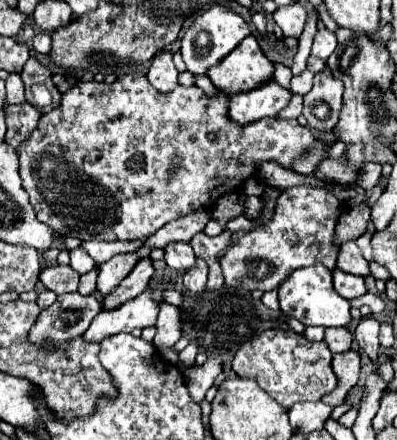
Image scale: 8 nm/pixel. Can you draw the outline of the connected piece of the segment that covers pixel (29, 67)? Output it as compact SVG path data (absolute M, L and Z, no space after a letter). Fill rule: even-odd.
M34 56L28 58L28 62L24 64L24 70L22 70L22 82L24 82L24 88L26 88L26 100L28 100L28 102L32 102L32 92L30 92L30 88L32 88L34 84L46 84L48 90L50 90L50 94L54 96L54 106L58 106L60 94L58 94L58 90L52 86L50 76L52 76L52 72L50 72L46 66L42 66Z

